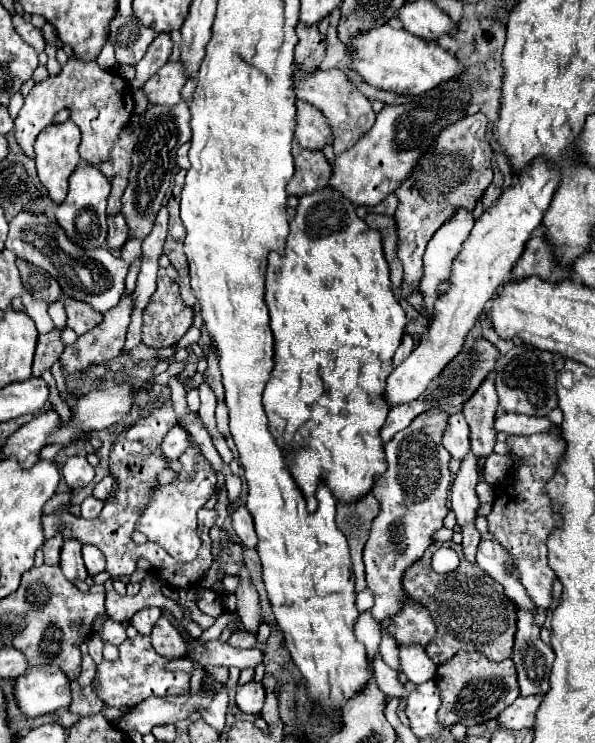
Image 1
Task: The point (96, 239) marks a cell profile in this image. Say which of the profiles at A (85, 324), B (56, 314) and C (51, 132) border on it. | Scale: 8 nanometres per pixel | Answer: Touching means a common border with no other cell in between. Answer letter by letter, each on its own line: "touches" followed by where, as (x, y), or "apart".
A: apart
B: apart
C: touches (68, 185)

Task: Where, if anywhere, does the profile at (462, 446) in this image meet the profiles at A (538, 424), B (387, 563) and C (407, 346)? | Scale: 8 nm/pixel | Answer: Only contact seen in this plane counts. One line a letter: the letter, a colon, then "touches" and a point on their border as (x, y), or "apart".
A: apart
B: touches (441, 437)
C: apart

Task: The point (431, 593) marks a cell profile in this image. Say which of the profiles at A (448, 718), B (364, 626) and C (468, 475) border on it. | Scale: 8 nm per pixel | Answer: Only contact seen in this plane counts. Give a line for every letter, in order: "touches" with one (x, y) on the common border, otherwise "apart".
A: touches (477, 651)
B: apart
C: touches (464, 555)

